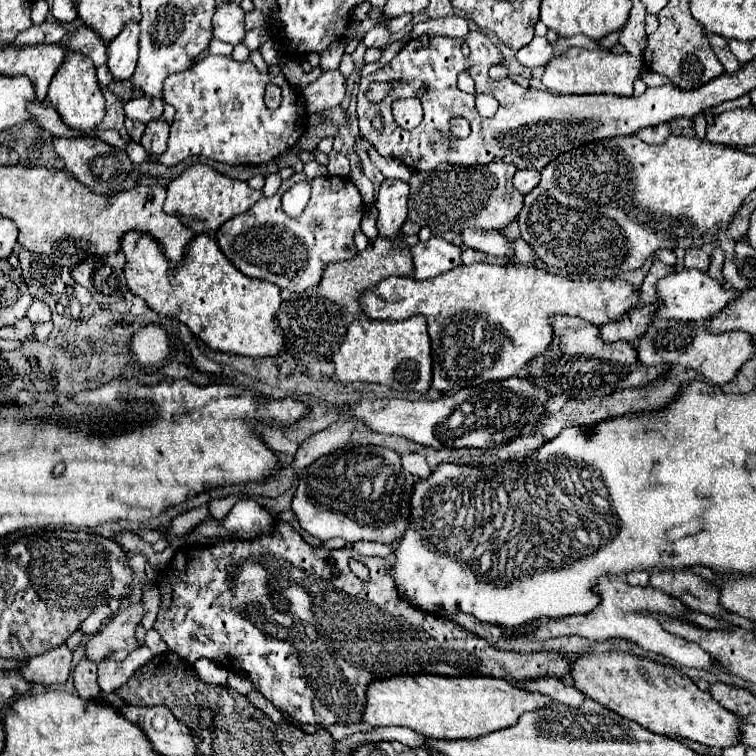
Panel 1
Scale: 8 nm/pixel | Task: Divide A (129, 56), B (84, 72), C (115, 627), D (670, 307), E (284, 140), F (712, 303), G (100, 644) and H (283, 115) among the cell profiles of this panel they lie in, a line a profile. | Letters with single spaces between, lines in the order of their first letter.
A
B
C G
D F
E H

